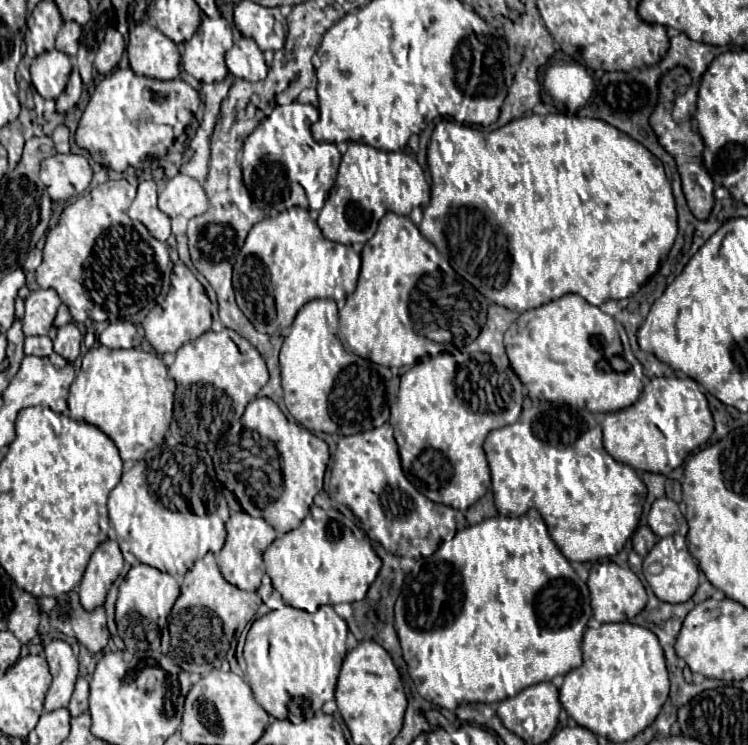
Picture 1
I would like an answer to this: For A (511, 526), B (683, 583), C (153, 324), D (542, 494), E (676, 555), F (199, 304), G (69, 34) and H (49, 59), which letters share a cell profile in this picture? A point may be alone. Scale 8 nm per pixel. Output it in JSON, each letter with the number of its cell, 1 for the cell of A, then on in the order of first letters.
{"A":1,"B":2,"C":3,"D":4,"E":2,"F":3,"G":5,"H":6}

